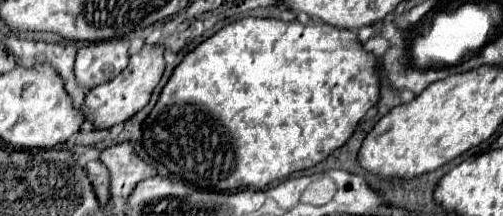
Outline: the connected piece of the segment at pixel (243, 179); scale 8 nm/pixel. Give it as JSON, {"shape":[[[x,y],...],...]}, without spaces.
{"shape":[[[246,17],[242,21],[236,21],[236,23],[230,23],[230,25],[222,27],[218,33],[214,33],[210,39],[206,39],[194,51],[190,51],[184,57],[184,61],[174,69],[170,81],[166,83],[166,87],[164,87],[164,91],[162,91],[158,103],[156,103],[156,107],[152,109],[152,113],[148,115],[148,119],[142,125],[142,129],[144,129],[144,149],[148,151],[148,155],[156,163],[168,167],[168,171],[172,175],[180,177],[182,181],[186,181],[188,185],[194,185],[198,189],[208,189],[208,191],[234,191],[234,189],[240,189],[240,187],[264,189],[272,181],[284,179],[284,177],[288,177],[296,171],[304,171],[304,169],[310,169],[310,167],[318,165],[332,151],[336,151],[338,147],[348,143],[348,139],[352,137],[352,133],[358,127],[360,119],[378,103],[380,79],[378,79],[376,65],[378,65],[376,57],[372,53],[364,51],[362,43],[358,41],[356,31],[330,27],[330,25],[318,23],[318,21],[310,21],[310,23],[304,25],[300,21],[284,23],[280,19]]]}

